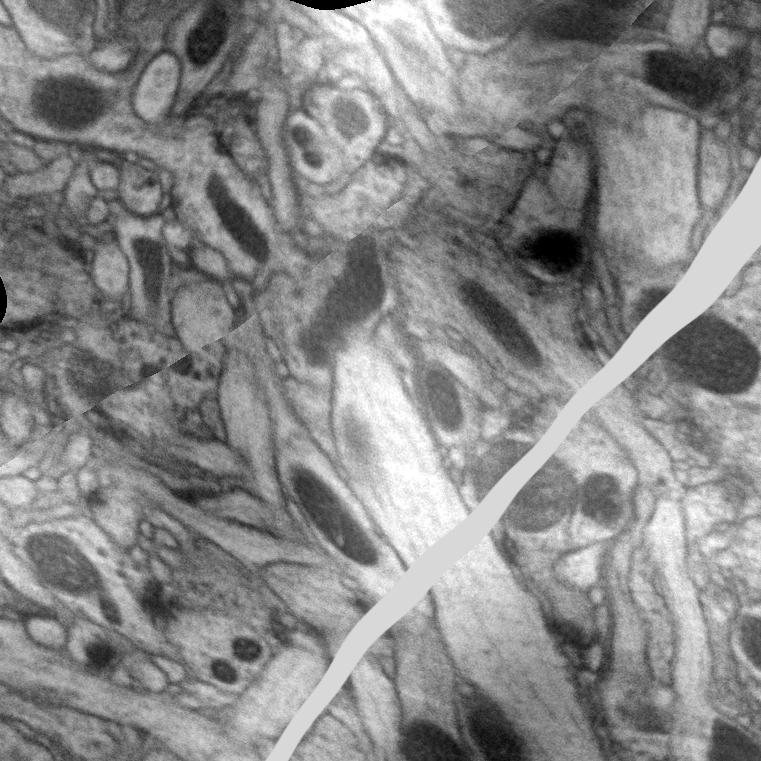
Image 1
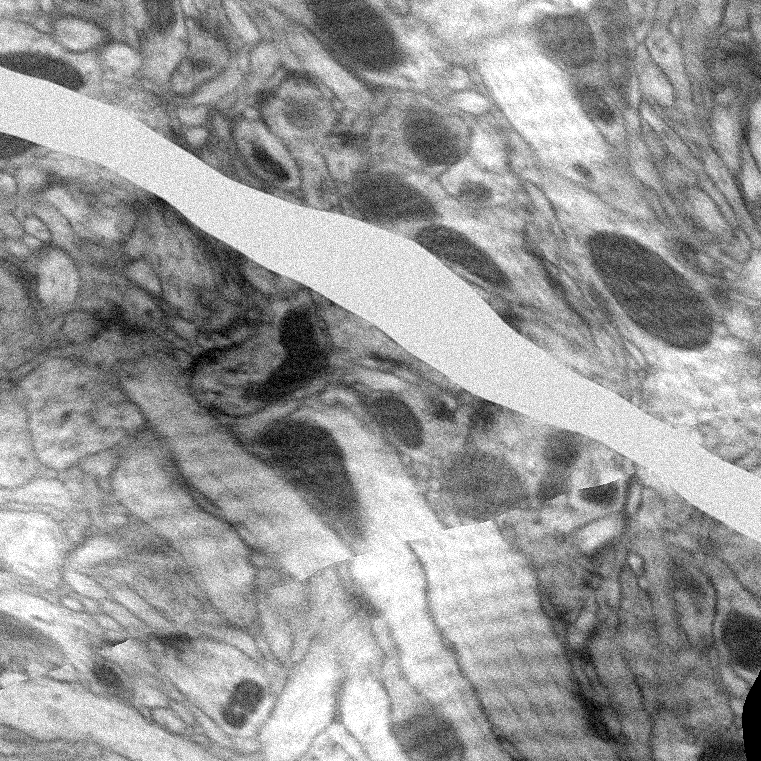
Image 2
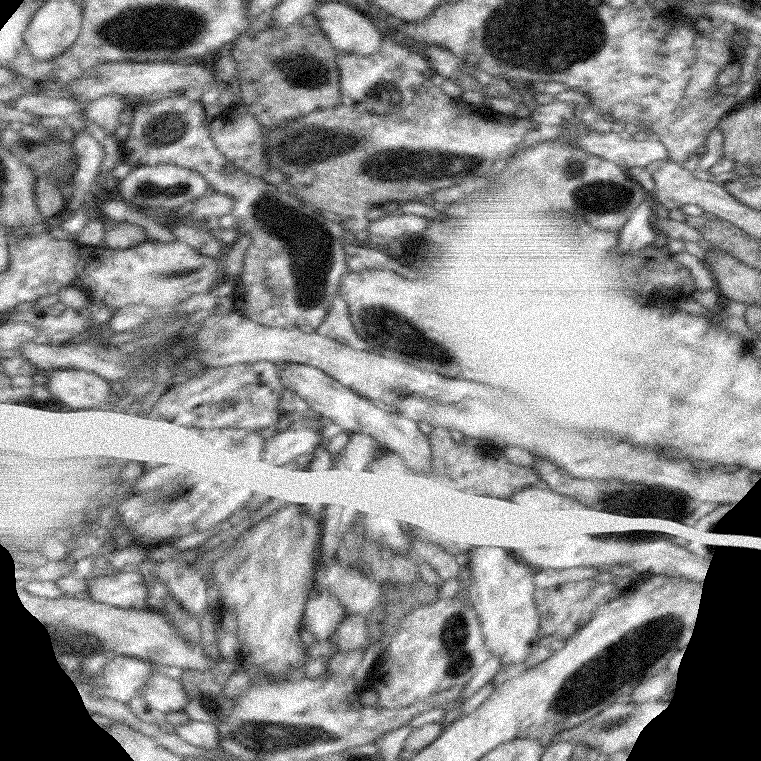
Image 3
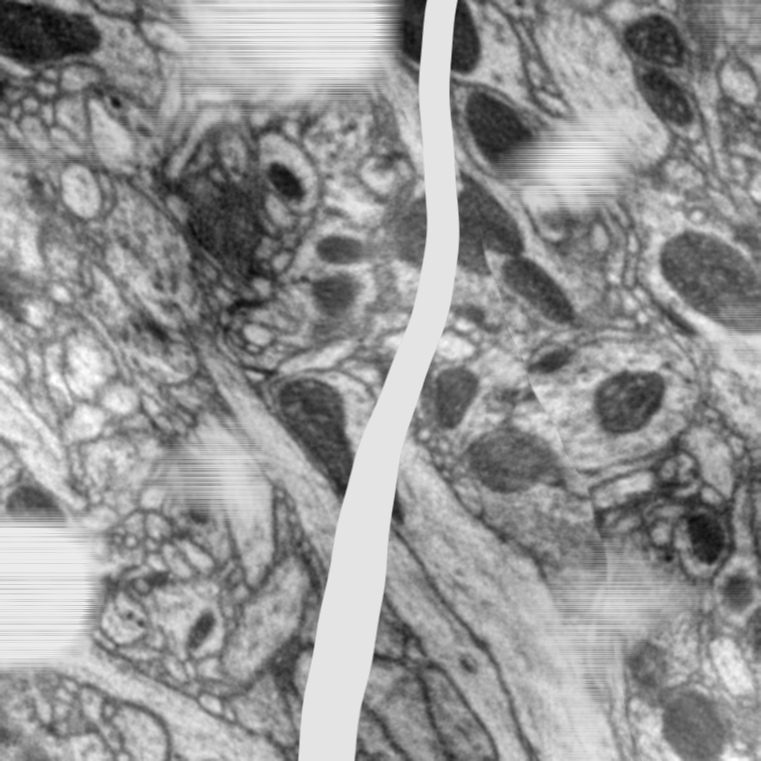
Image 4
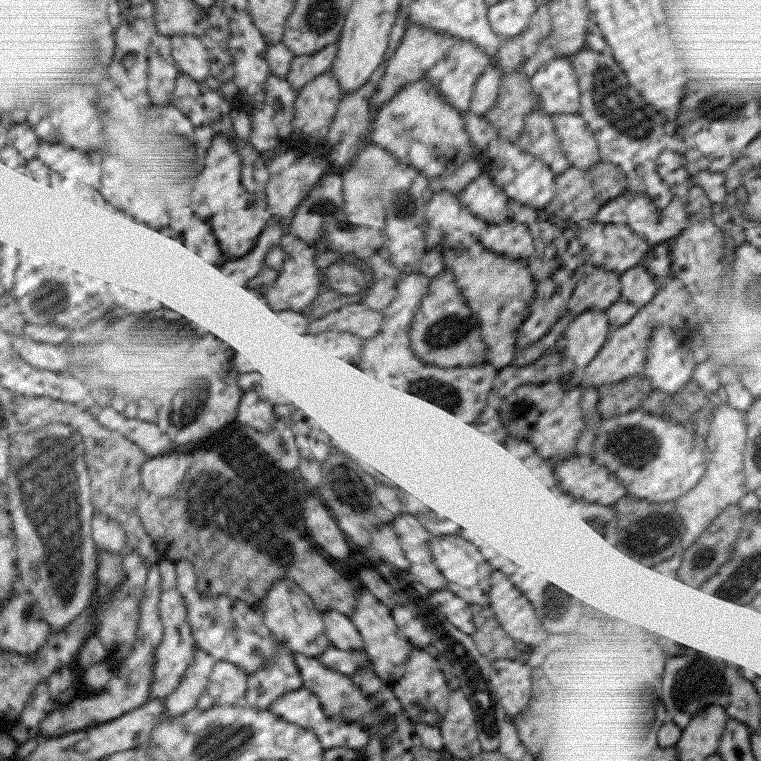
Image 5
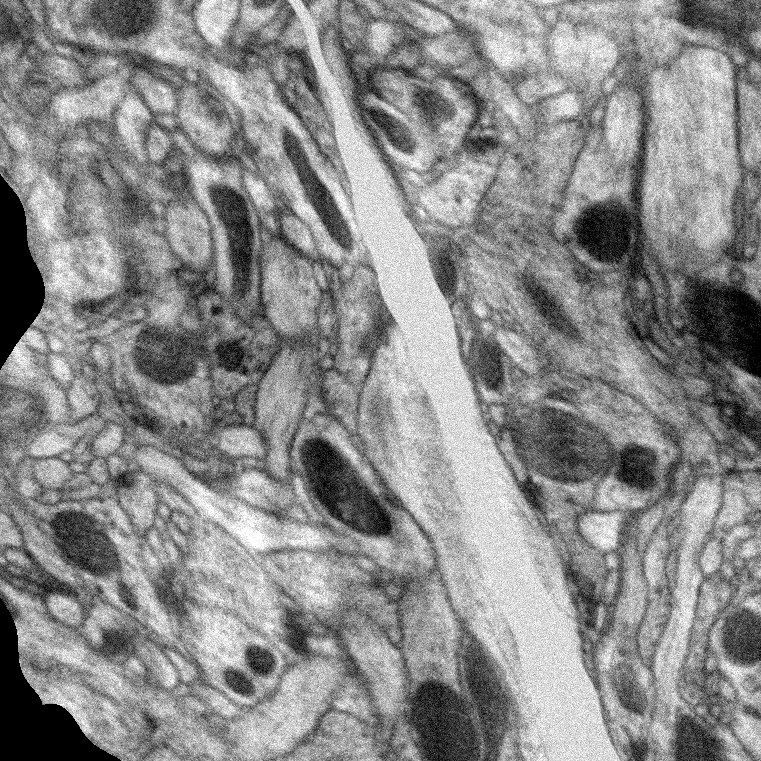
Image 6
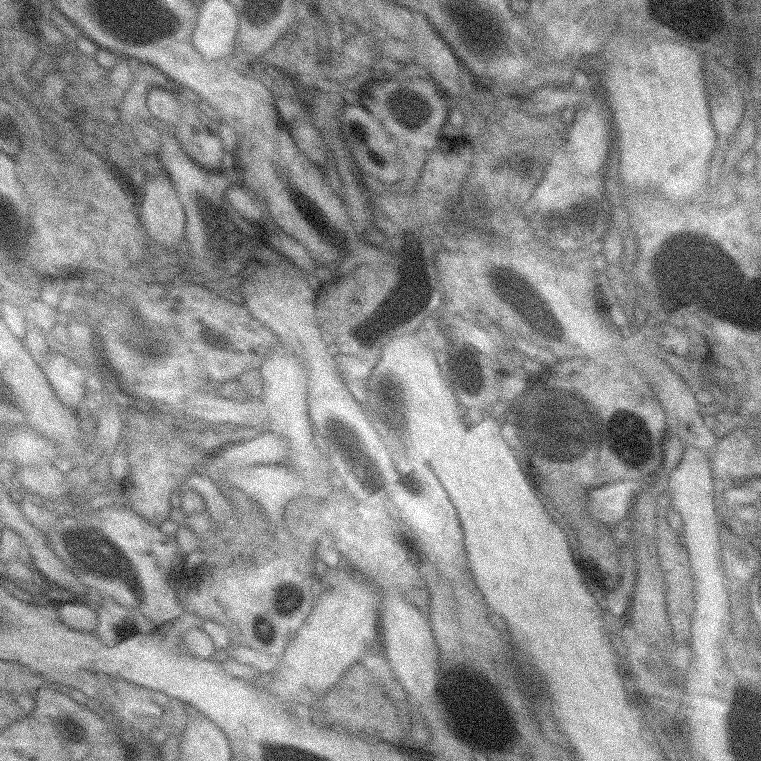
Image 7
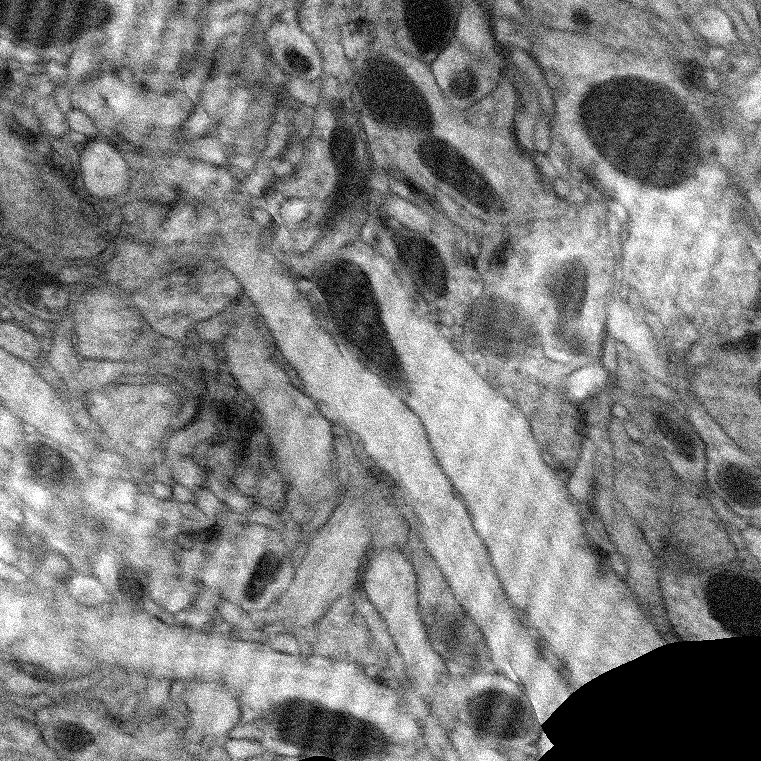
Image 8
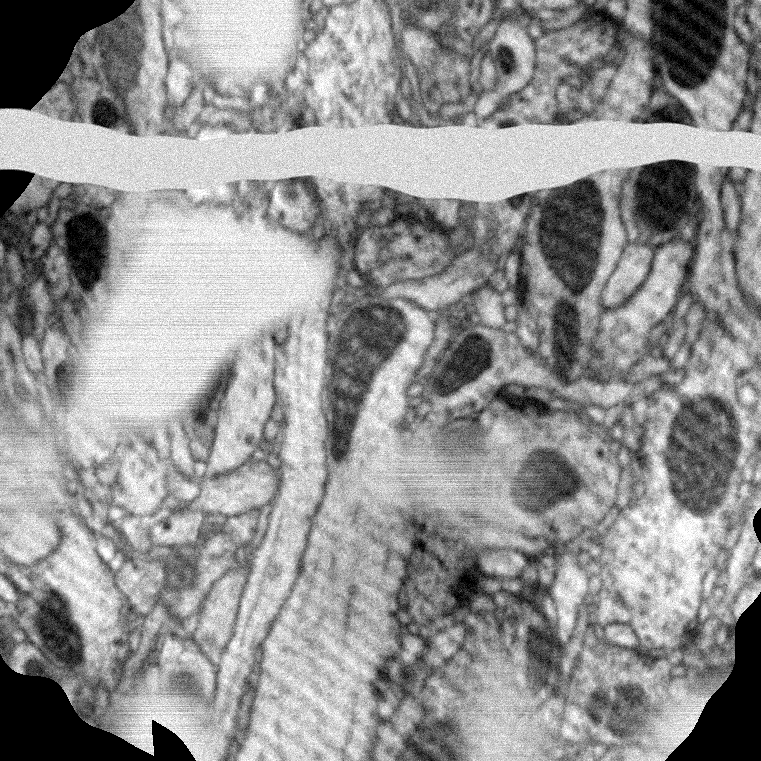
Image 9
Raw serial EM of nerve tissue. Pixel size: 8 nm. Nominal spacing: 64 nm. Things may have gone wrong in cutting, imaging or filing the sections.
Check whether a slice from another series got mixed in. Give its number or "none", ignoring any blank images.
5

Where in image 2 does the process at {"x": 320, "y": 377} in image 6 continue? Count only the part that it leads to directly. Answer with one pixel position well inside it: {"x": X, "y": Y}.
{"x": 252, "y": 424}

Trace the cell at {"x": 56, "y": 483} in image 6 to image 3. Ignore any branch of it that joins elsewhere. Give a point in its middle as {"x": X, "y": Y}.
{"x": 164, "y": 693}

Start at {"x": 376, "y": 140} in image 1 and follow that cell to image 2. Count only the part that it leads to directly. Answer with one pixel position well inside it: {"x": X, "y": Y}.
{"x": 286, "y": 356}

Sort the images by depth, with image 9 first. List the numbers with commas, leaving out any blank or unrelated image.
9, 4, 8, 2, 3, 7, 1, 6

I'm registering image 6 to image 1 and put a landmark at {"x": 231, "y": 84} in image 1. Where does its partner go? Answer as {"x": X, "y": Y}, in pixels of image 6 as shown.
{"x": 287, "y": 36}

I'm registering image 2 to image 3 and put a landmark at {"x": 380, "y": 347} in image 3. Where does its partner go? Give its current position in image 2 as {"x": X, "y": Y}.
{"x": 279, "y": 457}

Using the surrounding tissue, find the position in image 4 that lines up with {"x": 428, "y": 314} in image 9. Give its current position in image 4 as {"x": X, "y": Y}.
{"x": 333, "y": 370}

